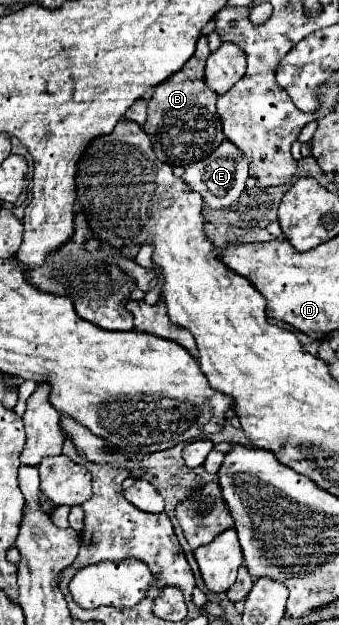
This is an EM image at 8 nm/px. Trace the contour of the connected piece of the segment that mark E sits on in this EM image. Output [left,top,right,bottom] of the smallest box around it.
[182,139,250,209]

